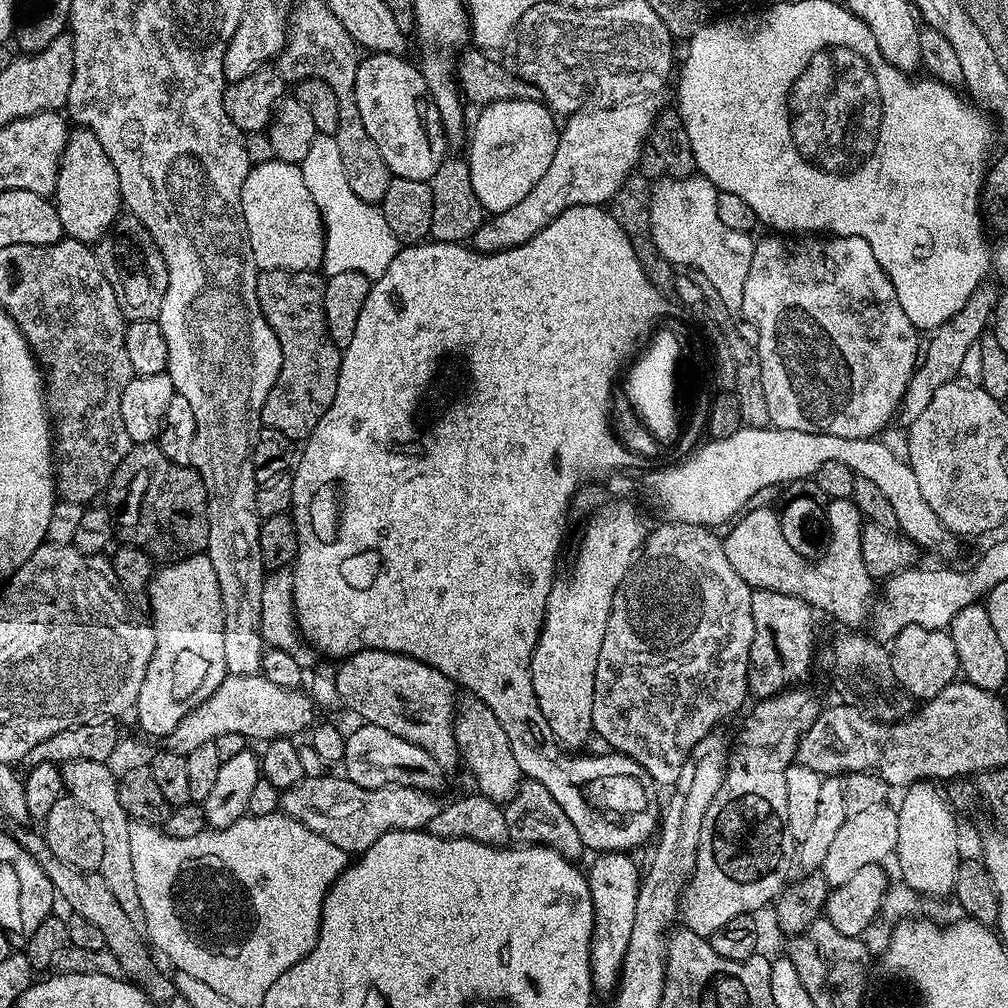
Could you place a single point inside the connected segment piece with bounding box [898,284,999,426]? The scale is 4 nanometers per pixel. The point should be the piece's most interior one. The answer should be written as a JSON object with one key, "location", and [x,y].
{"location":[947,345]}

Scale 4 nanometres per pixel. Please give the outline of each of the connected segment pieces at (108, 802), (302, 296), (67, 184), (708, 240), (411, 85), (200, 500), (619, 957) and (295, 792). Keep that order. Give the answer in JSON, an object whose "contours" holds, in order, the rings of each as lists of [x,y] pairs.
{"contours":[[[[67,761],[62,768],[64,791],[78,802],[82,802],[82,806],[86,806],[86,810],[90,810],[94,818],[98,818],[98,827],[102,829],[102,862],[98,870],[136,932],[144,936],[147,935],[146,916],[134,879],[134,864],[130,849],[132,820],[122,809],[121,800],[118,798],[119,779],[117,773],[112,772],[110,767],[112,766],[105,762]]],[[[270,268],[261,271],[256,277],[258,306],[270,322],[270,326],[278,338],[278,346],[282,350],[280,373],[262,406],[260,422],[263,427],[278,430],[278,434],[286,434],[286,438],[290,438],[293,442],[303,442],[308,439],[314,426],[318,426],[318,422],[322,422],[322,414],[326,414],[326,410],[330,410],[330,402],[334,402],[338,390],[342,352],[333,342],[332,335],[328,333],[326,310],[324,309],[325,283],[325,277],[319,271],[291,272],[290,270]]],[[[76,126],[69,131],[68,147],[64,150],[60,174],[56,178],[54,203],[58,218],[62,218],[65,237],[89,246],[100,241],[121,215],[118,170],[114,170],[114,162],[110,162],[106,150],[102,150],[102,142],[98,142],[88,128]]],[[[699,174],[660,178],[658,182],[656,180],[649,206],[650,240],[657,251],[673,266],[685,264],[685,269],[706,274],[706,278],[710,278],[710,282],[714,282],[714,290],[718,290],[722,302],[726,302],[726,306],[733,314],[736,314],[740,312],[744,301],[746,274],[750,274],[754,240],[749,233],[730,230],[730,226],[725,226],[722,223],[722,218],[718,218],[717,191],[717,188],[706,177]]],[[[395,52],[365,55],[358,66],[358,78],[354,78],[354,98],[362,126],[374,138],[374,146],[393,177],[428,182],[446,158],[446,137],[423,71],[404,58]]],[[[159,443],[150,444],[133,444],[132,449],[126,454],[126,458],[122,458],[122,462],[118,466],[118,470],[114,470],[112,481],[109,482],[106,489],[106,507],[112,513],[112,523],[114,525],[114,536],[117,541],[125,544],[133,544],[138,546],[142,551],[148,553],[153,561],[160,564],[172,563],[174,561],[185,560],[188,557],[201,555],[209,544],[209,512],[208,512],[208,491],[204,485],[204,479],[195,468],[187,464],[179,464],[171,462],[170,458],[166,458],[166,454],[162,454]]],[[[602,852],[586,868],[590,898],[594,906],[590,966],[592,987],[597,993],[615,993],[620,983],[622,962],[626,958],[626,946],[630,946],[630,933],[634,931],[634,914],[638,911],[638,890],[642,872],[641,869],[636,869],[632,858],[627,852]]],[[[340,774],[305,775],[292,788],[282,792],[280,808],[285,816],[302,822],[302,826],[334,842],[334,846],[343,852],[359,854],[374,846],[382,834],[390,834],[394,830],[419,832],[427,829],[430,818],[434,818],[434,814],[438,814],[442,807],[441,801],[436,801],[434,797],[432,792],[423,792],[421,788],[397,784],[363,788]]]]}

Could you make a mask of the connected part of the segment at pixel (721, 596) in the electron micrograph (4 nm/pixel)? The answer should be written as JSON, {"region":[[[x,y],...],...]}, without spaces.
{"region":[[[663,522],[655,529],[654,527],[649,531],[648,538],[644,542],[643,548],[640,549],[636,561],[632,564],[632,567],[628,569],[626,578],[618,586],[618,590],[614,594],[614,602],[612,603],[612,609],[610,610],[610,622],[606,626],[606,638],[602,638],[602,650],[598,654],[598,670],[594,674],[594,710],[592,711],[592,731],[598,737],[601,736],[606,743],[609,744],[612,749],[617,753],[623,754],[627,759],[631,760],[636,765],[637,769],[642,770],[643,775],[649,776],[652,779],[653,784],[657,786],[675,785],[678,774],[680,773],[680,767],[686,762],[686,758],[694,750],[694,746],[698,746],[698,742],[702,742],[707,736],[713,735],[715,724],[723,722],[727,716],[732,716],[740,707],[744,704],[744,699],[749,699],[750,693],[748,690],[748,663],[750,662],[750,646],[754,642],[754,618],[752,617],[752,594],[753,589],[748,587],[748,583],[742,578],[738,578],[738,570],[734,570],[734,566],[730,566],[730,561],[726,558],[726,550],[724,549],[721,537],[715,536],[711,527],[702,524],[673,524],[671,522]]]}

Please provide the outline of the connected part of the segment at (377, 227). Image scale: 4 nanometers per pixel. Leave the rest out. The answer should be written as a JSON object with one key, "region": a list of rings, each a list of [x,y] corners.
{"region":[[[318,134],[313,138],[310,151],[299,165],[302,178],[306,178],[306,190],[310,190],[320,211],[320,219],[324,221],[323,271],[328,276],[360,272],[371,281],[386,274],[386,266],[394,262],[398,251],[396,235],[394,230],[390,230],[383,211],[377,205],[362,202],[362,198],[350,190],[335,136]]]}

